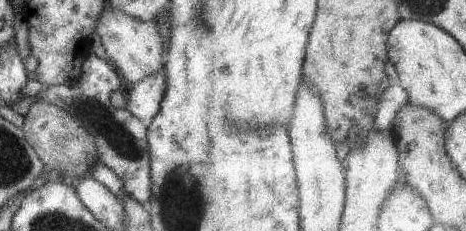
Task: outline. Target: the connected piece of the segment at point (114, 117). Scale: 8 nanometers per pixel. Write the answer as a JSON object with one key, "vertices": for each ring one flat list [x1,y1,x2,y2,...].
{"vertices":[[90,51,82,62,76,82,48,86,37,93,36,99,54,104,78,120,85,132,93,137,100,161,123,181,123,190,128,197,146,204,151,194,146,122,140,121,124,108,115,109,110,105,108,98,119,85,120,77,113,67]]}

